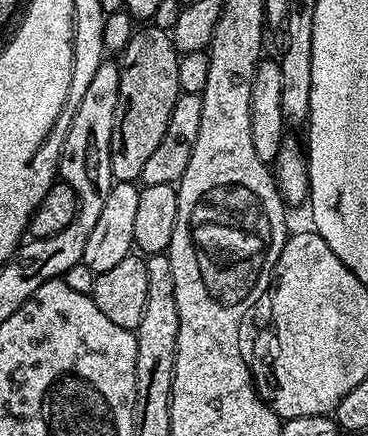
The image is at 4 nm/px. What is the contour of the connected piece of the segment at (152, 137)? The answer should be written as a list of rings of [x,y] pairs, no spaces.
[[[152,25],[138,26],[131,41],[127,41],[124,51],[120,52],[119,66],[119,101],[109,138],[111,173],[118,183],[137,183],[143,173],[143,165],[147,165],[151,153],[159,149],[159,141],[163,141],[163,133],[167,133],[167,121],[171,121],[171,109],[175,109],[175,101],[183,93],[179,85],[179,52],[173,44],[172,34]]]

